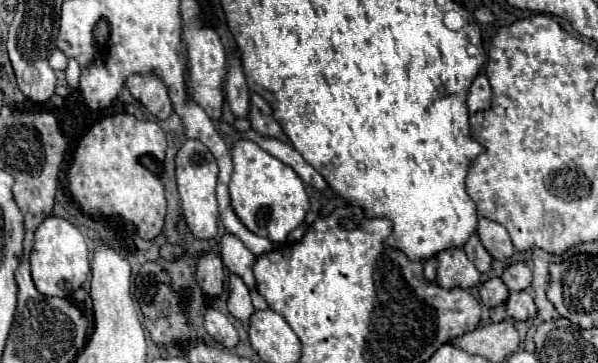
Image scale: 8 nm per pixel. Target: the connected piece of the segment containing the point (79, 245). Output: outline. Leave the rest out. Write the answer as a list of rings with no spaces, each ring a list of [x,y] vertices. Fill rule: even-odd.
[[[48,215],[34,233],[30,267],[32,267],[34,285],[40,293],[54,295],[54,297],[72,297],[72,293],[78,287],[82,287],[82,283],[88,279],[88,273],[90,273],[88,247],[78,227],[72,225],[68,219]]]

